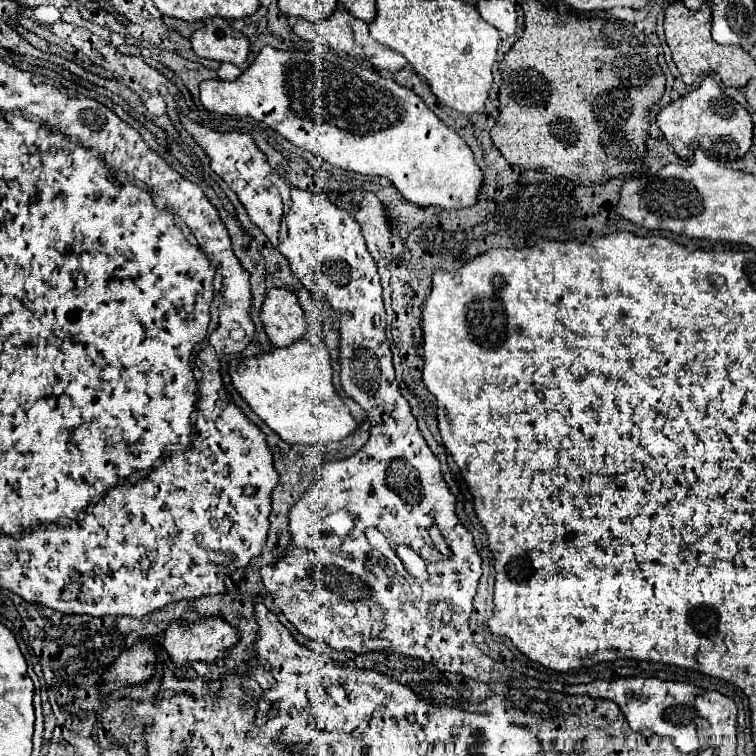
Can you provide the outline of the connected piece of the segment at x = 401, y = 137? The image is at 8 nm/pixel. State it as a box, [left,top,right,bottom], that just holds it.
[200,47,482,207]

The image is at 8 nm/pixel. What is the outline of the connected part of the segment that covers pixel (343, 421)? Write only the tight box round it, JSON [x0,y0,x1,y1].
[228,339,356,445]

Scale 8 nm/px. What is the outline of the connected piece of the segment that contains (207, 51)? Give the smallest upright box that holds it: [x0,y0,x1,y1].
[190,17,248,69]

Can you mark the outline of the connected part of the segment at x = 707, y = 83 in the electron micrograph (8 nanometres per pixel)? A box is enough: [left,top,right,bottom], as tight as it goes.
[656,75,752,161]

